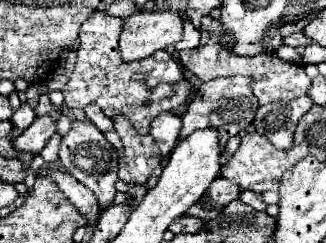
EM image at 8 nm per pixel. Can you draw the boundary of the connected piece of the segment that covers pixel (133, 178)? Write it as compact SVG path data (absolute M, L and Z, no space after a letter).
M114 118L112 122L122 140L122 150L118 150L118 178L126 184L144 186L154 168L160 166L162 154L150 134L136 134L128 118Z

